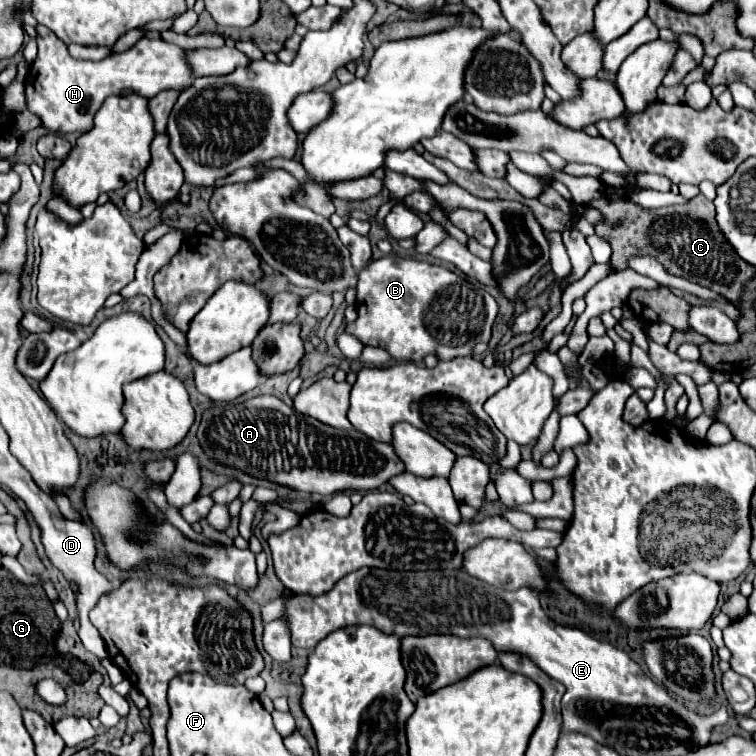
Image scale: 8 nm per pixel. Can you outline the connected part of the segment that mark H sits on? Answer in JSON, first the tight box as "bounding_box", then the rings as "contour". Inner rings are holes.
{"bounding_box":[26,26,192,132],"contour":[[[38,26],[38,58],[30,66],[26,80],[26,108],[40,118],[40,126],[50,132],[88,132],[94,114],[110,94],[138,92],[146,98],[162,90],[184,90],[190,86],[192,74],[184,60],[182,48],[164,40],[142,38],[132,48],[116,52],[100,62],[76,60],[68,54],[66,44],[46,26]]]}

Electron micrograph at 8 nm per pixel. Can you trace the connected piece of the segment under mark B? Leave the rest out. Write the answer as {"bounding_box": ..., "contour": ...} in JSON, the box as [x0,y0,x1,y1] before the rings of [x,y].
{"bounding_box":[346,256,498,362],"contour":[[[384,256],[372,262],[358,276],[356,312],[358,320],[354,324],[348,324],[346,330],[356,338],[360,338],[362,344],[386,348],[398,362],[420,362],[426,354],[434,354],[438,360],[468,356],[472,354],[476,344],[488,344],[492,322],[498,314],[498,304],[484,290],[484,286],[474,286],[464,276],[440,264],[430,264],[412,258]]]}

